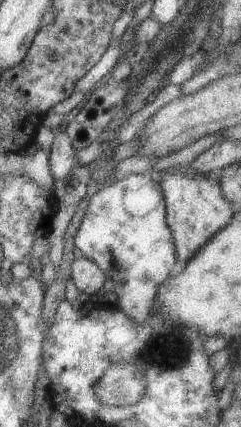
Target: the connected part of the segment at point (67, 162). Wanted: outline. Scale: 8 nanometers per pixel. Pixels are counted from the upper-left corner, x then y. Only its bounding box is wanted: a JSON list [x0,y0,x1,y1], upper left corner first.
[49,127,77,179]

